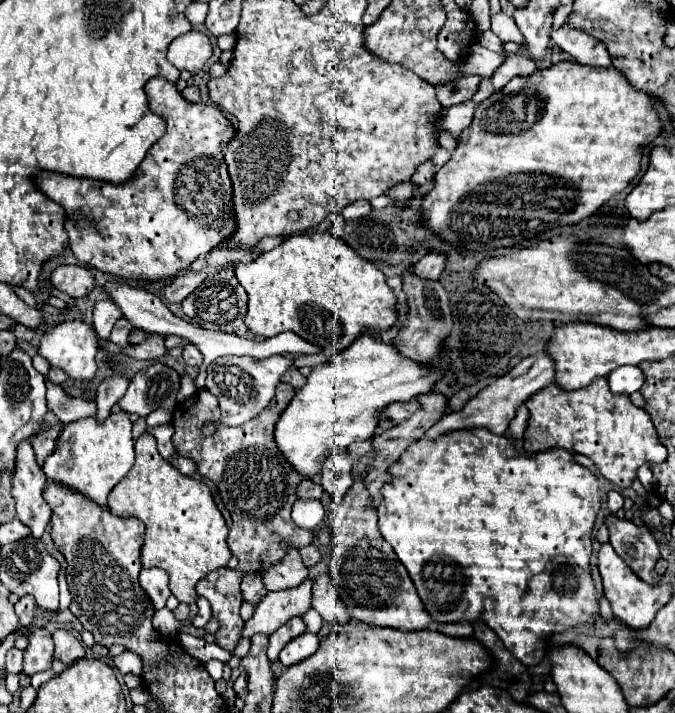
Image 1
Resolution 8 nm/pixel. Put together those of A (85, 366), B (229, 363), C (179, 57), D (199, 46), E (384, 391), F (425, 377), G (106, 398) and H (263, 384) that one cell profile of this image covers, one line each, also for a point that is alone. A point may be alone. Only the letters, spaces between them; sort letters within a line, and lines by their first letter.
A
B H
C D
E F
G

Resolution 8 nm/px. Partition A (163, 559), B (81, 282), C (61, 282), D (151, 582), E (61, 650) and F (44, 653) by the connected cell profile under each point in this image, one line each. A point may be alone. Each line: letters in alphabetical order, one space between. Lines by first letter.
A
B C
D
E
F

